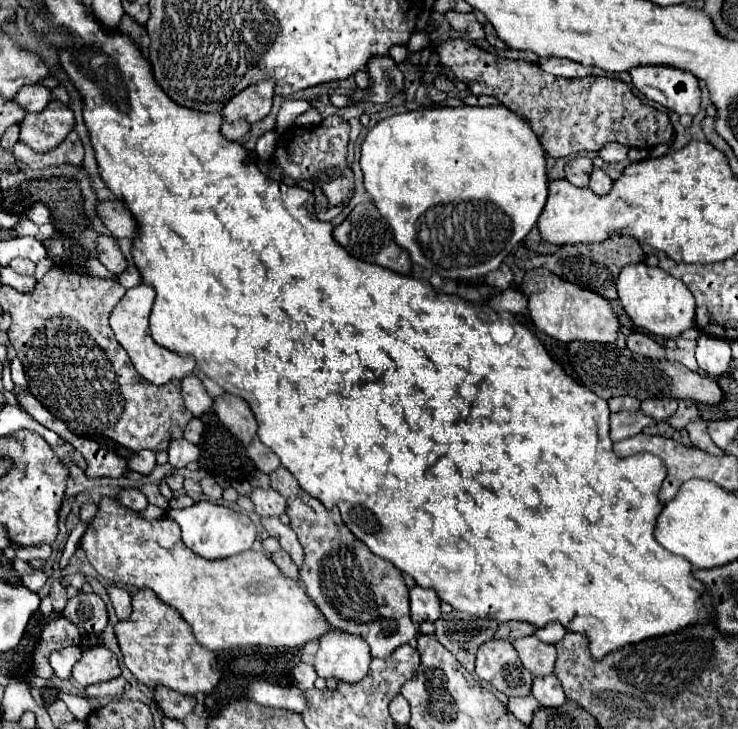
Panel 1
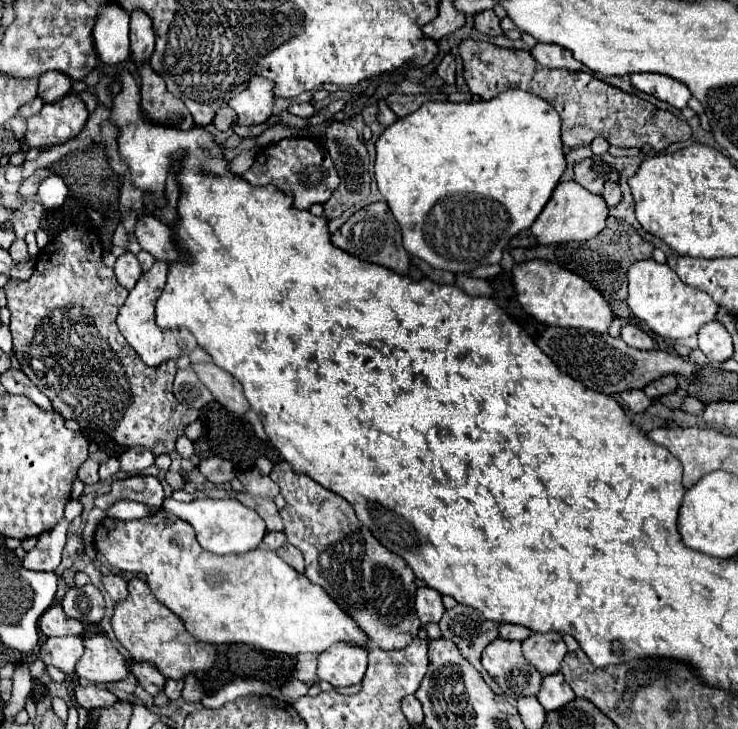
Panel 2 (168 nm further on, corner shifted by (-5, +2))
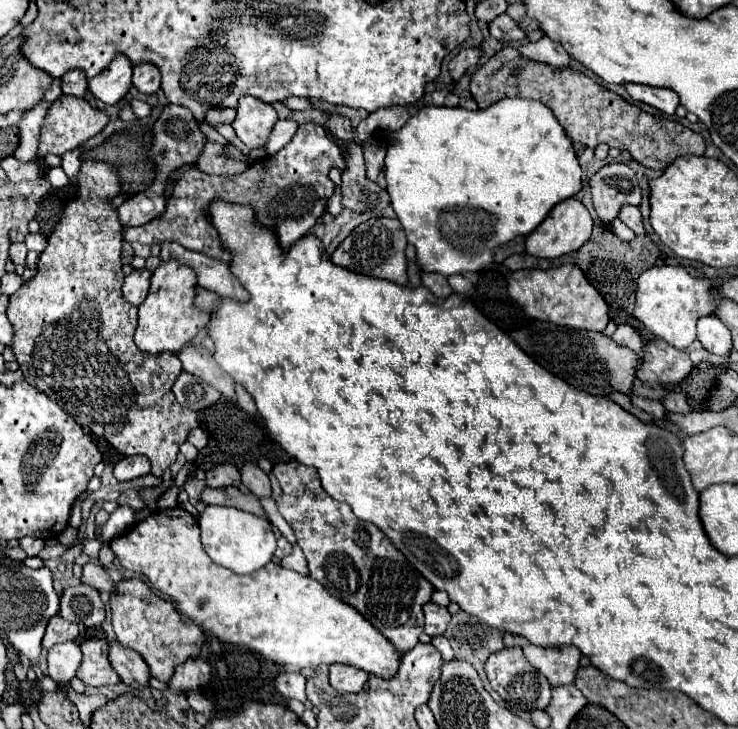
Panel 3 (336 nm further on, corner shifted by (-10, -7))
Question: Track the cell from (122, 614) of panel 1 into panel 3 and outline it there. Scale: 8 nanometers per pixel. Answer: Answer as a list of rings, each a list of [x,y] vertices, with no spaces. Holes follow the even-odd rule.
[[[86,563],[84,565],[84,573],[82,573],[82,583],[88,583],[90,587],[98,589],[98,591],[106,591],[106,593],[114,593],[114,581],[112,577],[106,573],[104,567],[94,565],[94,563]]]

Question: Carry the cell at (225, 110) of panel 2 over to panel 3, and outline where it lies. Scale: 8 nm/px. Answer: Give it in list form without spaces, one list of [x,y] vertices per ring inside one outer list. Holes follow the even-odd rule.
[[[212,109],[206,113],[206,123],[224,125],[224,123],[232,123],[234,117],[236,117],[234,109]]]

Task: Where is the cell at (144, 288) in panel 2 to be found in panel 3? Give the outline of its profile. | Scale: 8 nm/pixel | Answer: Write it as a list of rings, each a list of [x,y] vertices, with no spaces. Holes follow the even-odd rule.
[[[174,259],[162,261],[162,265],[152,273],[148,297],[142,305],[138,305],[138,327],[134,333],[134,343],[142,349],[142,353],[180,353],[188,343],[194,341],[198,331],[206,327],[210,317],[206,311],[194,307],[194,287],[194,271]]]

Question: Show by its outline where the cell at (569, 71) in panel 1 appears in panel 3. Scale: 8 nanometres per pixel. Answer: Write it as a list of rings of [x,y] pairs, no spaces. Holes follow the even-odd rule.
[[[542,37],[538,43],[528,43],[520,47],[520,53],[532,61],[552,65],[556,69],[564,69],[570,65],[570,55],[564,51],[564,47],[550,37]]]

